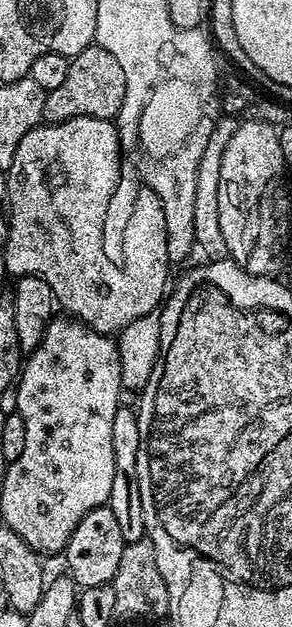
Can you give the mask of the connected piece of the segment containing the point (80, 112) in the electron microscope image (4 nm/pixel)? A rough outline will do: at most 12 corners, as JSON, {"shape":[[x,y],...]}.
{"shape":[[100,46],[70,59],[43,120],[121,114],[125,79]]}

